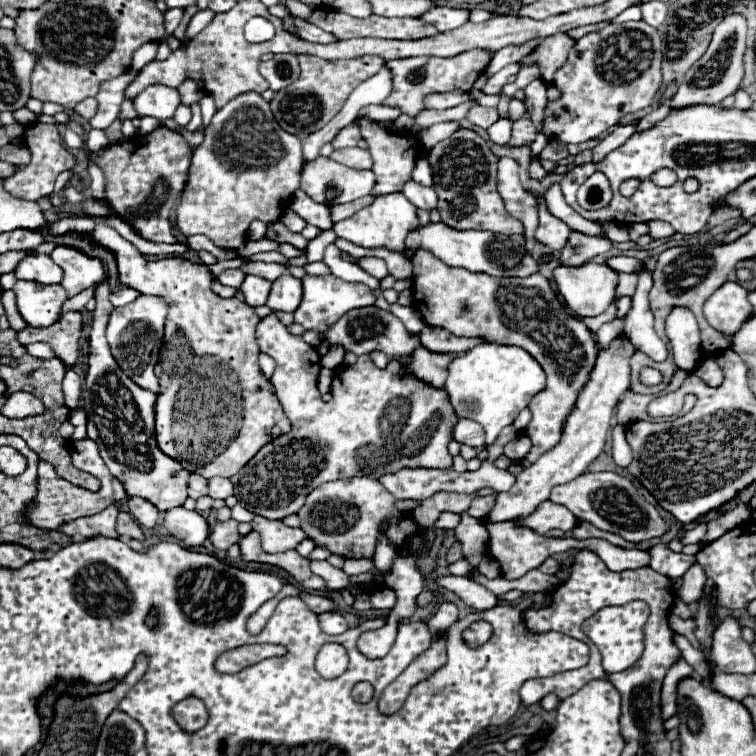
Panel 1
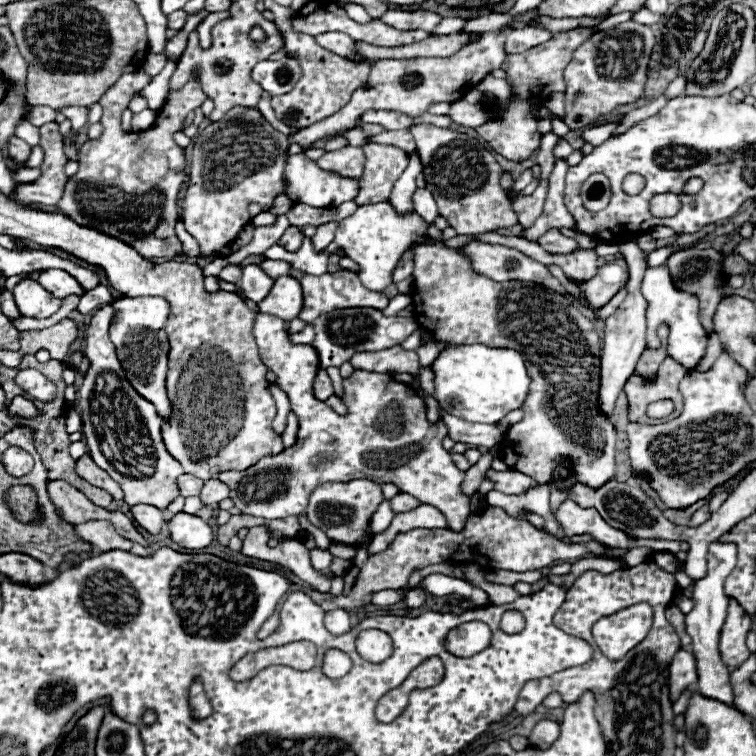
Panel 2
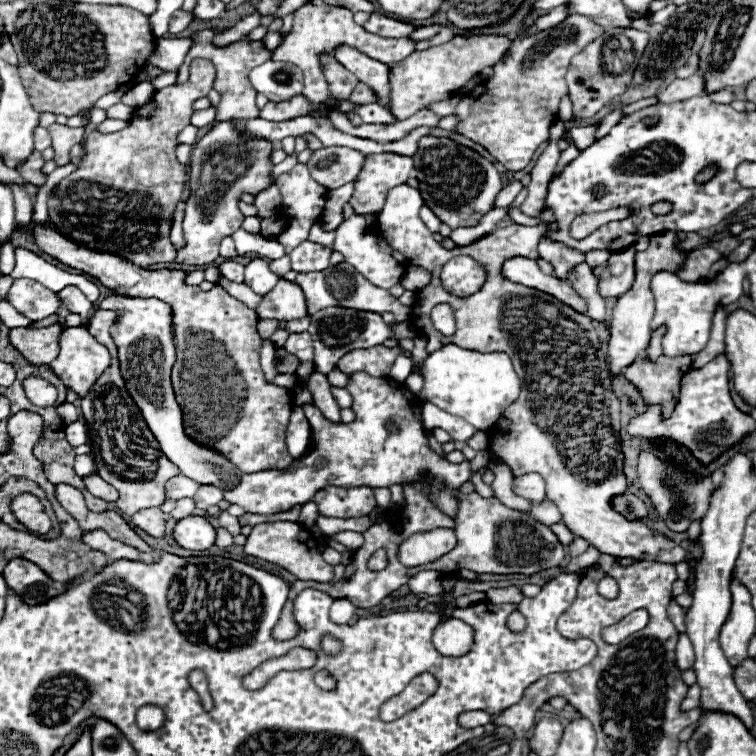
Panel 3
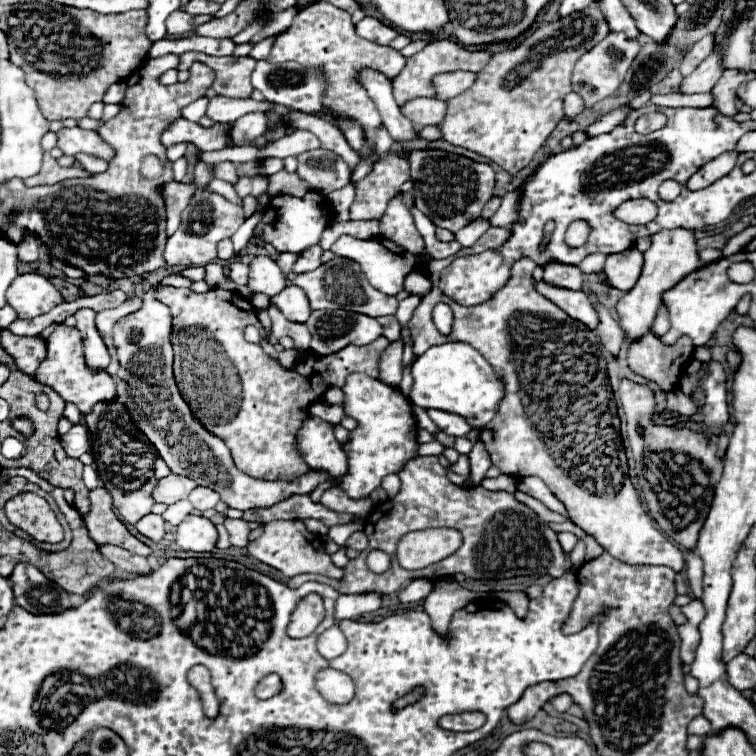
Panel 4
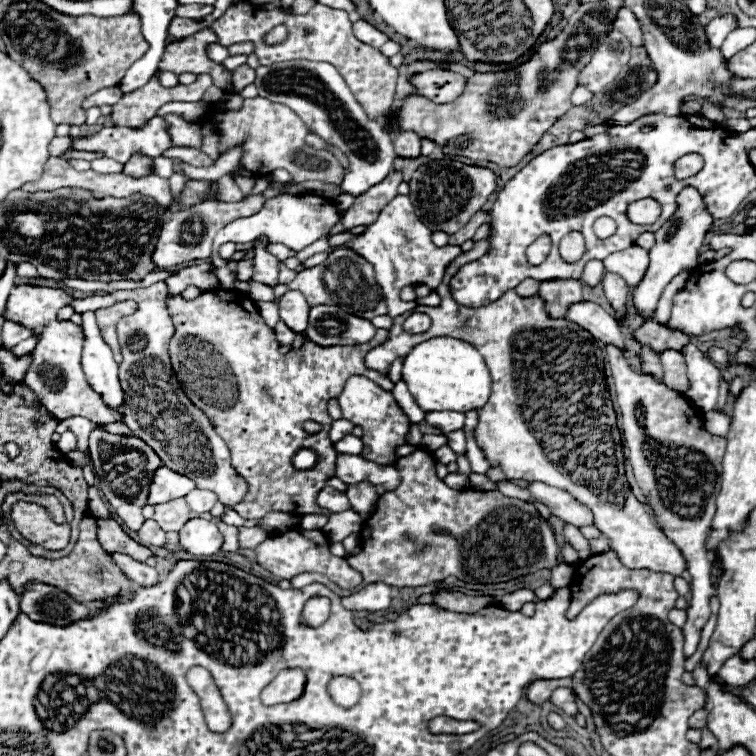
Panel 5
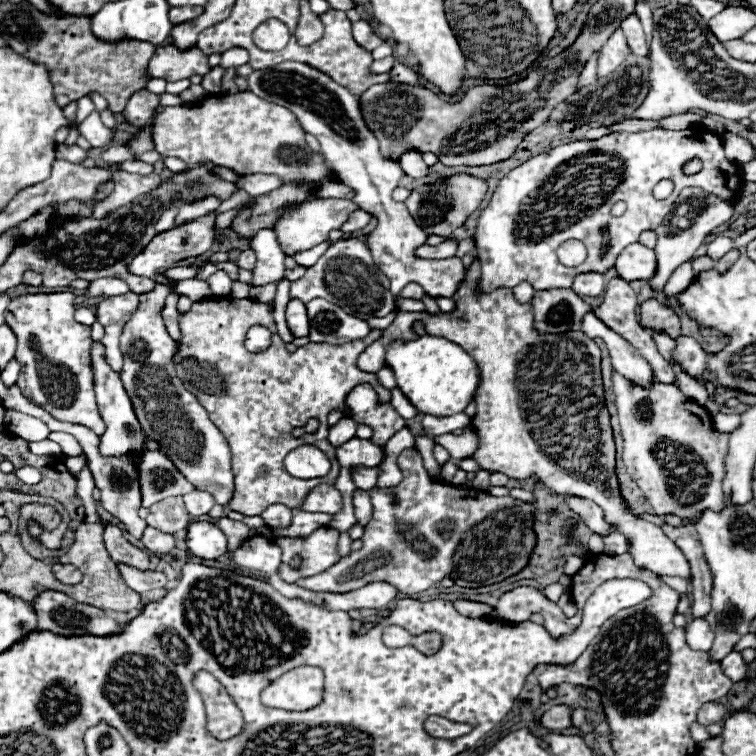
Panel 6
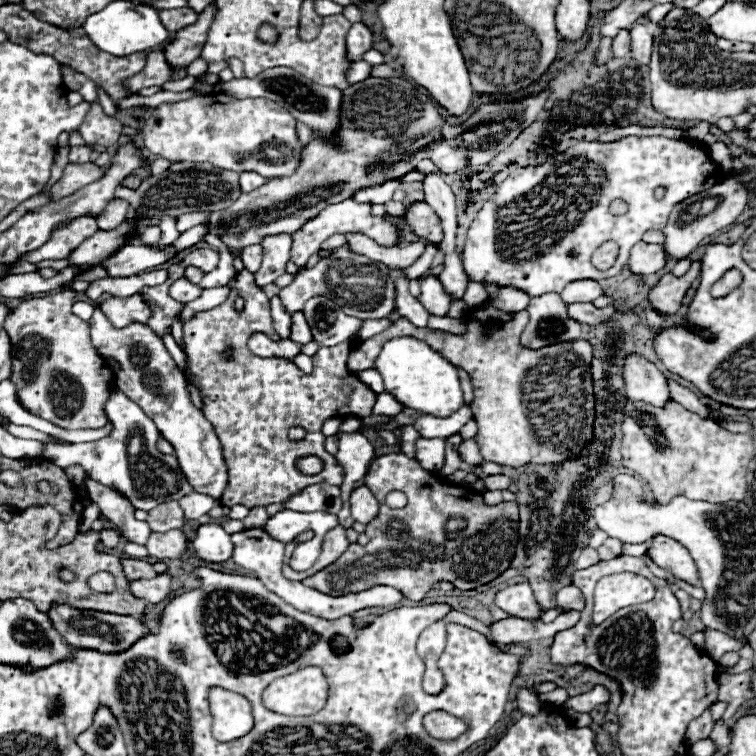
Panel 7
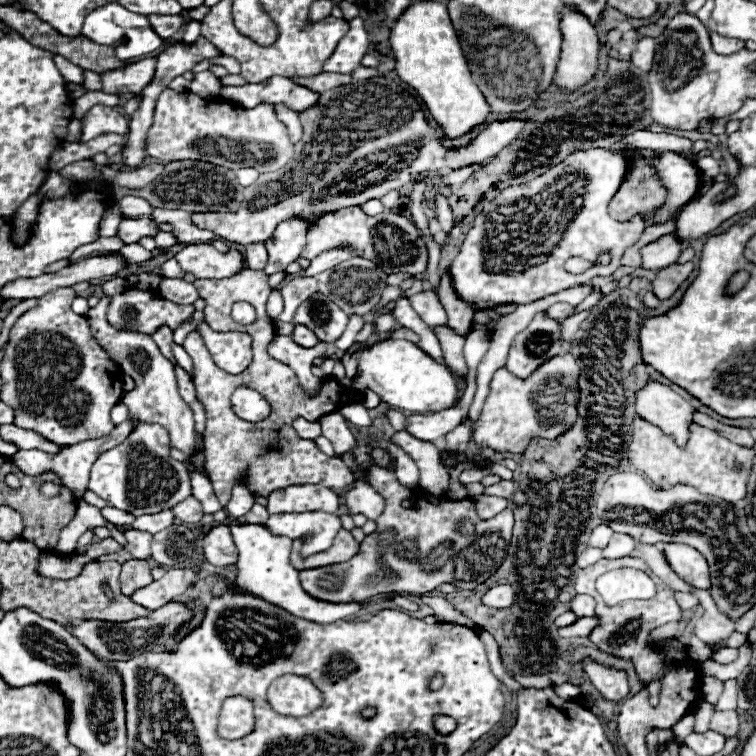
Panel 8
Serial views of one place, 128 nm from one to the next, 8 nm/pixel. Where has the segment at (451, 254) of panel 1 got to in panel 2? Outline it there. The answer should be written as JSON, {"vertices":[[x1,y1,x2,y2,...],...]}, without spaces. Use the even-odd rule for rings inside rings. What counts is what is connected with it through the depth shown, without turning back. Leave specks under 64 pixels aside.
{"vertices":[[472,240,466,246,458,248,470,262,478,274,484,274,496,282,504,280,524,280,544,284,548,288,556,288,556,292,564,294,562,284,548,272,548,266,524,256,516,248,486,244,480,240]]}

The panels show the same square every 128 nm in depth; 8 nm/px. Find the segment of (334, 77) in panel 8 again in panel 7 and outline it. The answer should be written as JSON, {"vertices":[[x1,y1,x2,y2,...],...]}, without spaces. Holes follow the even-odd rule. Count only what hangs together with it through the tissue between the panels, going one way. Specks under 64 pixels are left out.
{"vertices":[[364,60,354,62,352,70,348,72,348,82,350,82,350,84,354,84,354,82,364,82,364,80,370,76,370,72,372,72,372,66,370,66,368,62,364,62]]}

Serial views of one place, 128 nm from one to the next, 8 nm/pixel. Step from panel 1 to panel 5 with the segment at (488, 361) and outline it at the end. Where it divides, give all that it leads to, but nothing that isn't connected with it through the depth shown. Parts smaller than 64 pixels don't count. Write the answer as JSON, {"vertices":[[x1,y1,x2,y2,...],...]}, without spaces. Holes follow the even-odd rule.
{"vertices":[[448,336,430,338,428,342,418,344,404,360,402,380,408,384,410,394,424,412,480,410,490,400,492,392,490,372,480,352,472,344]]}

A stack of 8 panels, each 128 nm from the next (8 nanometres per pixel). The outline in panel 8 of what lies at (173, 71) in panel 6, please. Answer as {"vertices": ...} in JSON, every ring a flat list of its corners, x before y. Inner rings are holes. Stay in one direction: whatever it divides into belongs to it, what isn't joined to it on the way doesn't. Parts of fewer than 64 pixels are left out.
{"vertices":[[144,58,120,72,106,72,102,78,102,90,106,94,138,94,150,84,156,72,156,58]]}

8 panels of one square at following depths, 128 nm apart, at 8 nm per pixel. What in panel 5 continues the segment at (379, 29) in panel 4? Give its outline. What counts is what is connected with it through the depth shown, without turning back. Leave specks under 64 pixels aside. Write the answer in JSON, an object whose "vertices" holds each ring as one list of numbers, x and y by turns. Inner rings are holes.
{"vertices":[[366,20,354,22,354,36,364,44,372,44,374,48,380,48,384,42,388,42,388,36]]}

